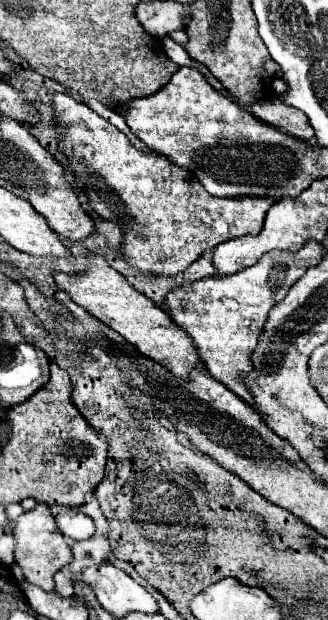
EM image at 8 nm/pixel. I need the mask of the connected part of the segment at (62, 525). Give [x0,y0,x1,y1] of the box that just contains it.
[55,511,95,541]

